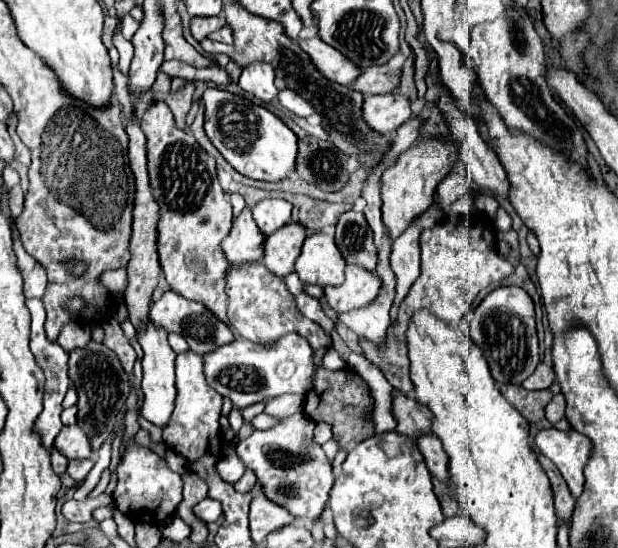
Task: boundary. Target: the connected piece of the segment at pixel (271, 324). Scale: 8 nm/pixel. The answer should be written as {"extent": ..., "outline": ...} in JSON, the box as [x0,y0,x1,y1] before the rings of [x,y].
{"extent":[226,261,330,357],"outline":[[[252,261],[246,265],[238,265],[238,269],[228,269],[226,295],[228,295],[228,321],[240,337],[254,343],[272,343],[286,333],[300,333],[304,335],[304,339],[312,343],[312,347],[320,353],[320,357],[328,351],[330,337],[324,335],[318,323],[314,323],[312,319],[304,317],[298,311],[294,297],[286,289],[284,281],[280,277],[274,277],[274,273],[270,273],[262,263]]]}

